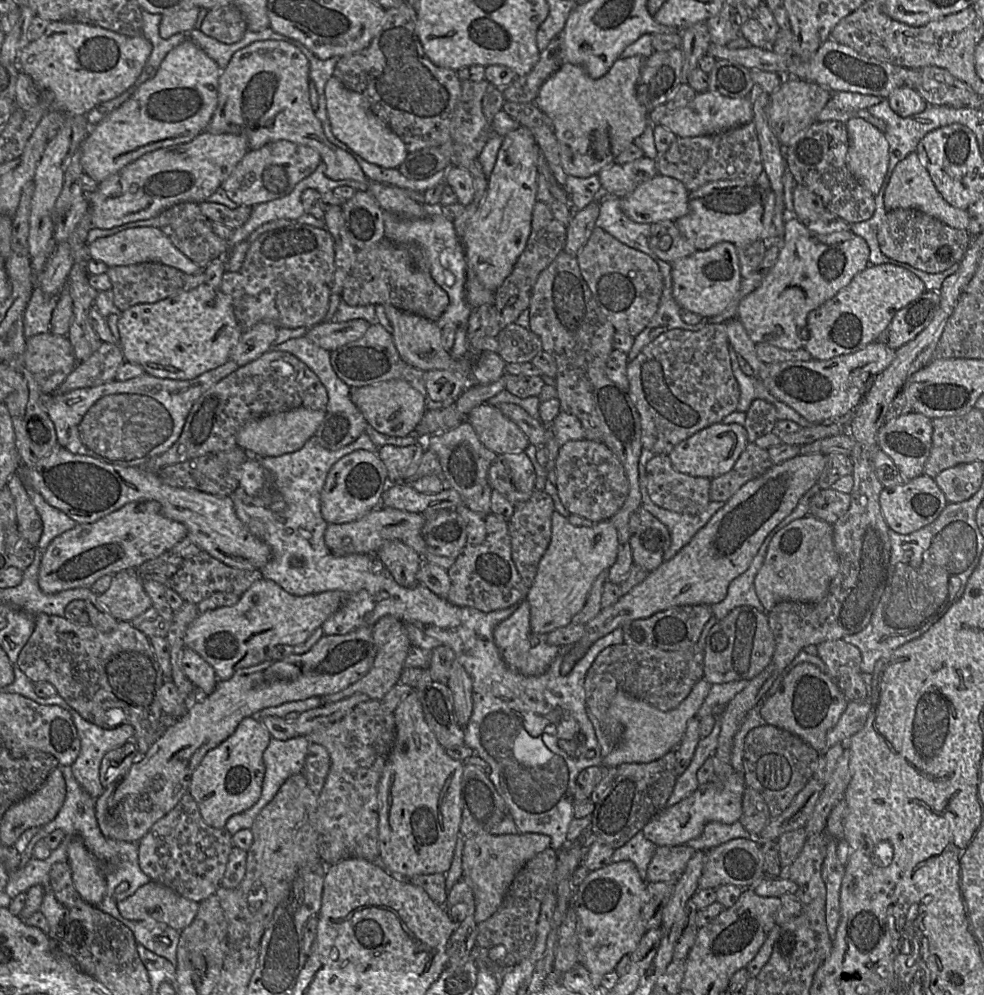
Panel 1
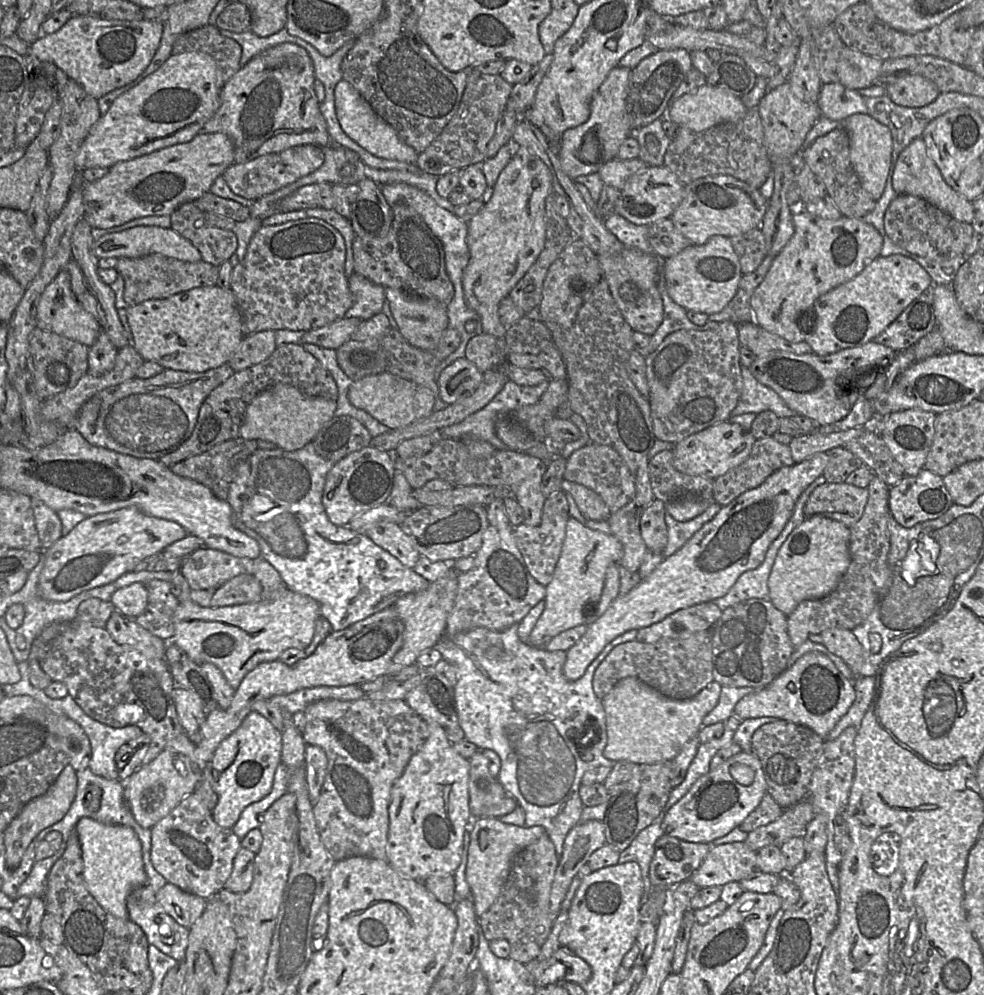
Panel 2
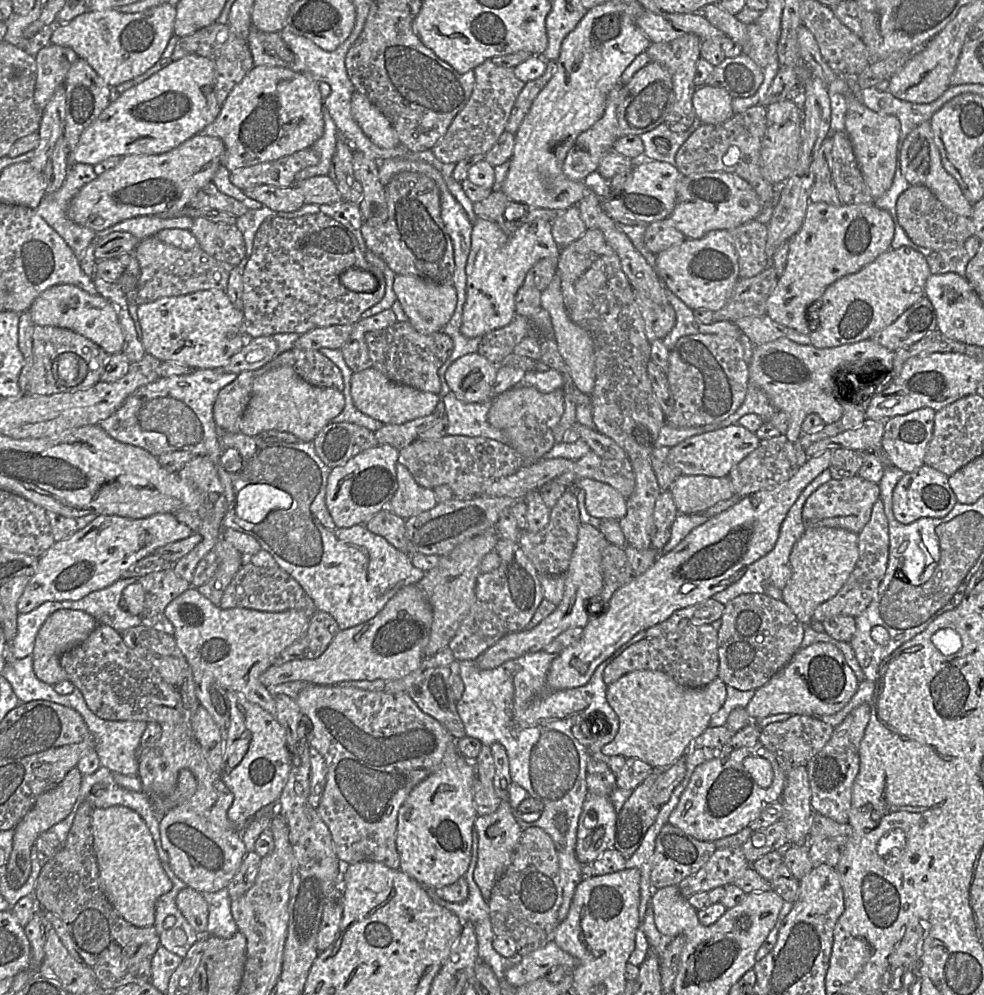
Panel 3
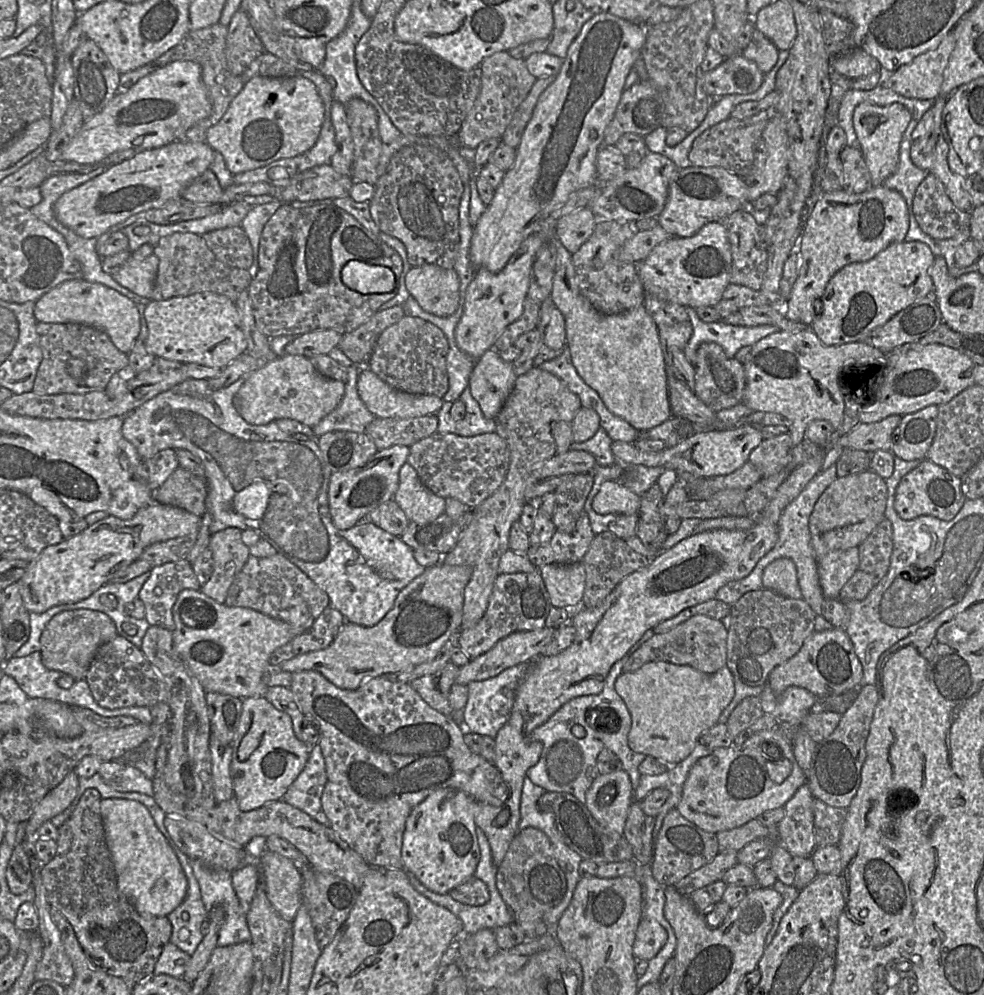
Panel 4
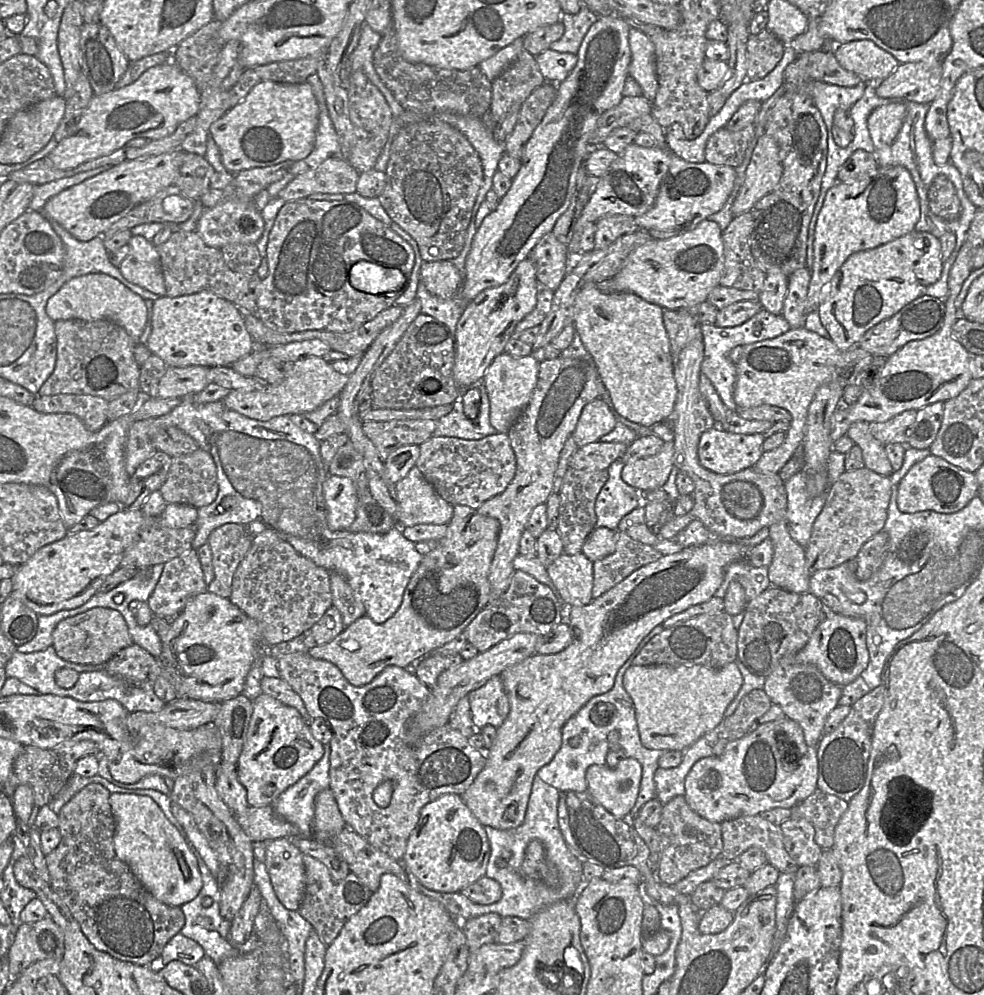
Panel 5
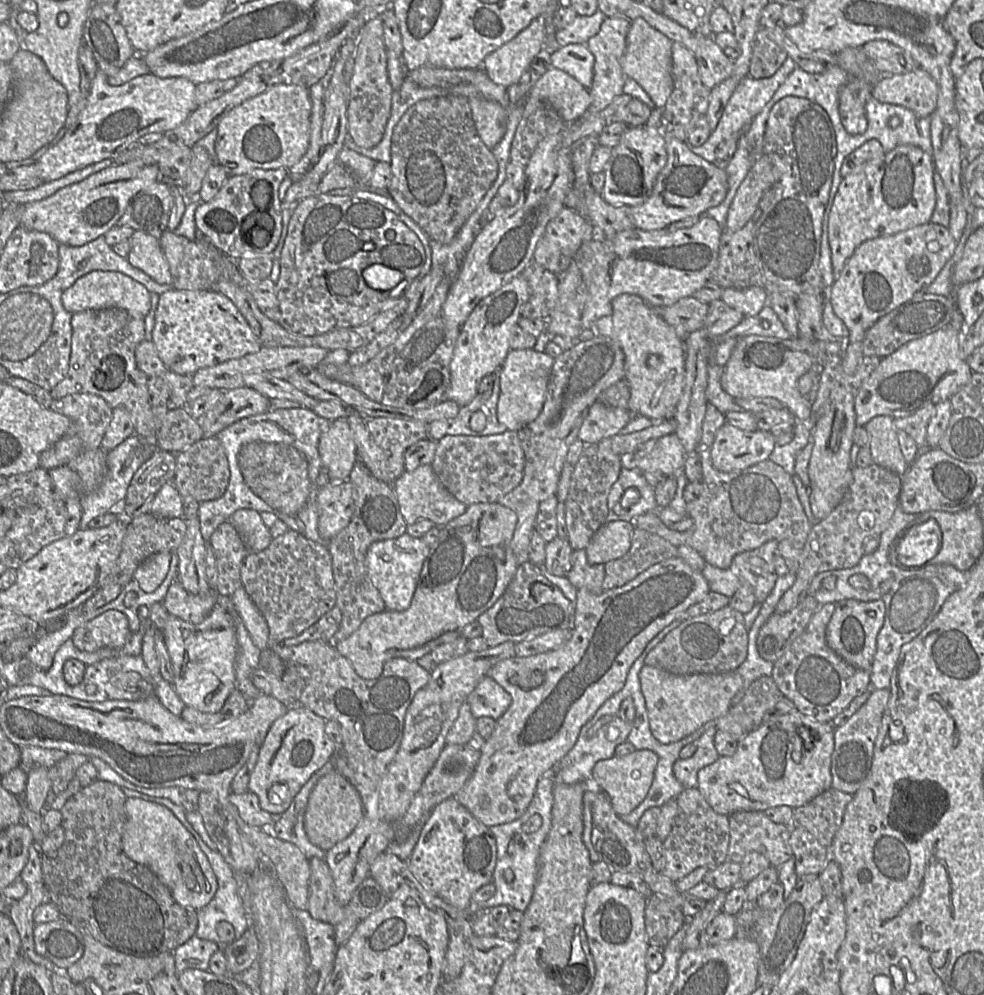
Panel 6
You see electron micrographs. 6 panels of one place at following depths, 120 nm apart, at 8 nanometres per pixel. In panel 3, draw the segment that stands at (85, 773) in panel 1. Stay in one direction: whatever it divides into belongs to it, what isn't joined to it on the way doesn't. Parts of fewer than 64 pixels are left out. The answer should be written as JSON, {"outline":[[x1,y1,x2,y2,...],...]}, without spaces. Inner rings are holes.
{"outline":[[62,695,59,702,46,698,50,701,76,710,84,719,89,731,94,737,95,751,99,757,100,764,110,771,122,773,124,775,137,775,139,767,138,748,141,736,143,735,147,722,145,721,112,721,98,717,93,712,89,712,77,695]]}

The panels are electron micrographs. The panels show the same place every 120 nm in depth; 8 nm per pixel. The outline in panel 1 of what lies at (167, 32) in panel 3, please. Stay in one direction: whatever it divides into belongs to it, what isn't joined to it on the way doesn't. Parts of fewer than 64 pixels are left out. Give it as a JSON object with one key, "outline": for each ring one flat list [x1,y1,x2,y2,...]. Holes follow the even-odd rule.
{"outline":[[50,22,43,35,20,52,17,65,37,85,53,93,51,111,86,115,131,87,140,76,151,51,151,43,142,35,128,37,98,26]]}

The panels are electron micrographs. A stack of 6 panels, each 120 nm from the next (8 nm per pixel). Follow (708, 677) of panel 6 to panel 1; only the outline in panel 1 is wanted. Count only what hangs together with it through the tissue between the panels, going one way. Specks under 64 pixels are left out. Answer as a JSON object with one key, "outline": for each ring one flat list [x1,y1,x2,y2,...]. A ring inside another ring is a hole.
{"outline":[[705,679,699,680,689,695,676,708,666,712,624,692,617,692,610,703,608,714,623,725,623,737,615,748,603,758,602,765,608,768,617,767,623,763,648,763,677,748,688,721,696,716,710,687,711,684]]}

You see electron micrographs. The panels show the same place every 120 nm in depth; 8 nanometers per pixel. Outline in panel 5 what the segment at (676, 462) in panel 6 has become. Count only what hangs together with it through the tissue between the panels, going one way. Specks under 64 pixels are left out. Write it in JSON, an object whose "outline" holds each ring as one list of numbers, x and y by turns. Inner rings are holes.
{"outline":[[664,442,657,454,626,463,622,479,640,491,655,490,666,483,673,467,674,442]]}

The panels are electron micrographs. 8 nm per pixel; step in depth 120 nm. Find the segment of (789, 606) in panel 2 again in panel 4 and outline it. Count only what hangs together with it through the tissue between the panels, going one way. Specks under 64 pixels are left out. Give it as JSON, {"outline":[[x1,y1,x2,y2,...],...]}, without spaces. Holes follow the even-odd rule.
{"outline":[[859,548,831,551,817,559,817,566,825,599,838,599,841,589,859,566]]}

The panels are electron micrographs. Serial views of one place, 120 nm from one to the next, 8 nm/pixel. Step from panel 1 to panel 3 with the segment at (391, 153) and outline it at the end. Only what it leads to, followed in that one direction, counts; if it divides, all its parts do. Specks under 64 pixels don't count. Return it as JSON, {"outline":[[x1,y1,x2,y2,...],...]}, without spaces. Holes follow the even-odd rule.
{"outline":[[353,93,351,113,365,135,378,147,394,148,400,144,389,119,363,94]]}

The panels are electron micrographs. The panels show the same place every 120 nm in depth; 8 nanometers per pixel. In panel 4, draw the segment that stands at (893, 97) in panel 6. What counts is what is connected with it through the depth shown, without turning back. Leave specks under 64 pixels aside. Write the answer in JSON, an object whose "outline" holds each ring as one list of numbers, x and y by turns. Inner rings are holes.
{"outline":[[950,31,936,48,885,75,881,84,906,98,935,99,939,95,955,44,954,31]]}

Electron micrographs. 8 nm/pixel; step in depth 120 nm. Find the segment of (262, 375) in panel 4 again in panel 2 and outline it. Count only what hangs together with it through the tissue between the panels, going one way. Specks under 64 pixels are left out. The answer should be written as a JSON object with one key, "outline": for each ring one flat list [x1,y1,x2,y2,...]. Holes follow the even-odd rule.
{"outline":[[277,384,259,393,248,405,239,437,263,440,285,451,295,451,313,441,319,430,335,416,336,400,303,395,297,388]]}

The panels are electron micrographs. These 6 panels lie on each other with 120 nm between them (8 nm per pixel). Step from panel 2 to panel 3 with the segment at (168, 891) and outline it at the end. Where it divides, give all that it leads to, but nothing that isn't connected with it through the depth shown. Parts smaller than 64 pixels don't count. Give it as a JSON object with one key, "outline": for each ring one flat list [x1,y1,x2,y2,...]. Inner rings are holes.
{"outline":[[186,887,177,894,175,902,194,931,207,935,208,905,202,893]]}

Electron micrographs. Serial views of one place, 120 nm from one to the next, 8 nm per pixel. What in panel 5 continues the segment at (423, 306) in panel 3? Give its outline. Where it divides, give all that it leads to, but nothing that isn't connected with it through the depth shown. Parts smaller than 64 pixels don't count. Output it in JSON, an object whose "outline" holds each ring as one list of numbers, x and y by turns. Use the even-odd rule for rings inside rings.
{"outline":[[450,260,423,261,420,269,420,283,431,295,446,300,456,295,462,278]]}

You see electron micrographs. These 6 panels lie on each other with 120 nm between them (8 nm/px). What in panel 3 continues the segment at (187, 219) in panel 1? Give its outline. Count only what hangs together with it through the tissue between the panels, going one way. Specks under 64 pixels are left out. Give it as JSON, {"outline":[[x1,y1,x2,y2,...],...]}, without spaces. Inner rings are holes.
{"outline":[[197,217,193,219,190,231,199,247,218,261,237,266,246,255,243,234,236,225]]}

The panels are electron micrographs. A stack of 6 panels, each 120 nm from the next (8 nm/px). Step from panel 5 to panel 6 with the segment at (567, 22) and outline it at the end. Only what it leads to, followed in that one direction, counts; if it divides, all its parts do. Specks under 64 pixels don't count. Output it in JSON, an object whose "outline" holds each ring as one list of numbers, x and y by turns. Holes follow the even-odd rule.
{"outline":[[600,10,591,16,577,15,568,26,557,31,557,43,560,47,571,43,587,44,588,40,599,32,606,18,608,17]]}

